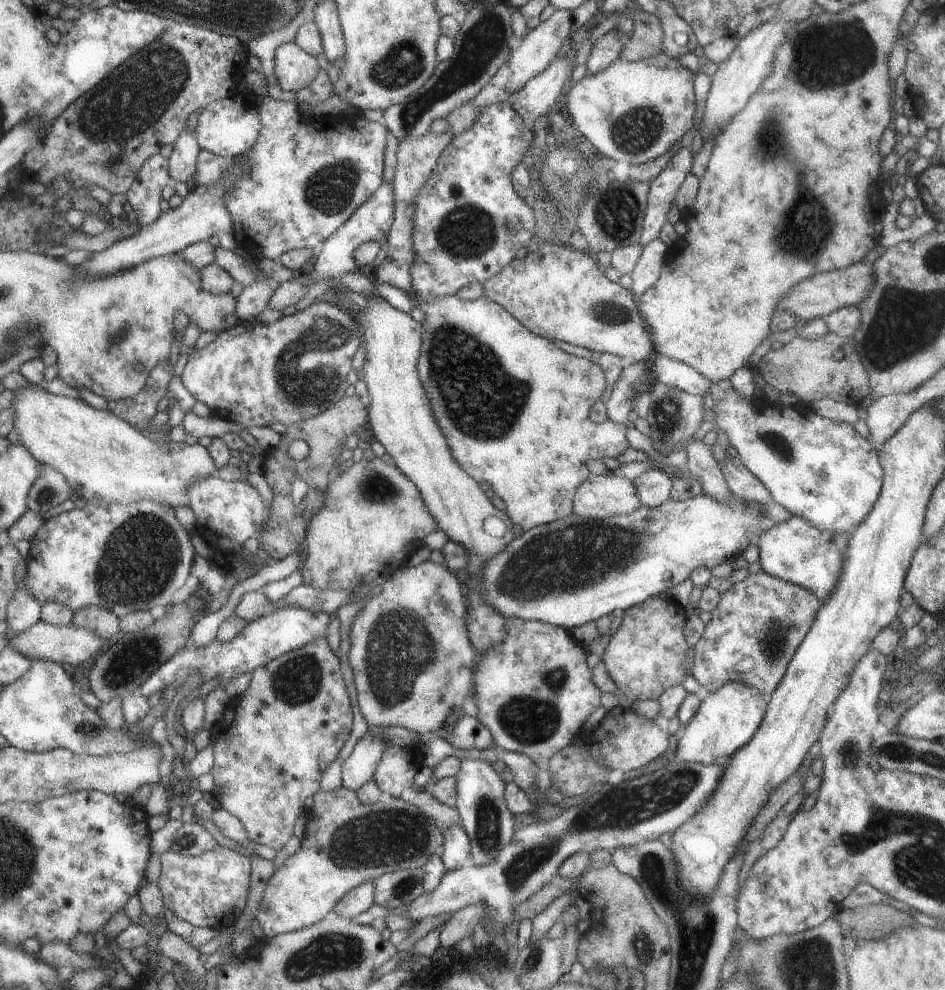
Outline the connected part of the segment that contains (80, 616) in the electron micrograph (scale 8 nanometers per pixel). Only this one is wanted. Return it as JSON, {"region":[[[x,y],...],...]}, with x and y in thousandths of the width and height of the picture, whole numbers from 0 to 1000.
{"region":[[[88,612],[77,620],[77,632],[96,634],[111,646],[115,646],[126,636],[126,624],[107,612]]]}

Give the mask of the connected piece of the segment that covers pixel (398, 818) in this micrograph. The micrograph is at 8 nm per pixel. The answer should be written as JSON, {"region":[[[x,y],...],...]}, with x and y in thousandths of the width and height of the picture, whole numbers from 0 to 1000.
{"region":[[[357,796],[348,802],[335,800],[325,812],[325,832],[319,844],[319,857],[302,867],[297,875],[285,885],[285,889],[280,891],[280,901],[272,913],[270,929],[274,931],[280,949],[287,949],[295,943],[321,939],[342,929],[363,907],[363,903],[367,903],[376,895],[382,895],[384,891],[397,891],[405,883],[418,879],[446,877],[454,865],[465,863],[469,853],[469,838],[441,820],[443,818],[439,814],[433,814],[424,806],[412,806],[405,812],[397,810],[393,814],[386,814],[378,808],[378,802],[367,796]]]}

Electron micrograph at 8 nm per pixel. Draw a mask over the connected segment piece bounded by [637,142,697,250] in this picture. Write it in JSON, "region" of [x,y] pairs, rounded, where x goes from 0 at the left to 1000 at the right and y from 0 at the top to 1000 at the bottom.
{"region":[[[729,143],[721,147],[721,152],[706,164],[706,168],[689,182],[689,190],[685,194],[685,208],[680,218],[678,238],[674,242],[676,251],[680,253],[689,242],[697,238],[702,226],[706,226],[706,212],[710,204],[714,204],[714,194],[723,180],[731,174],[731,166],[738,158],[731,156]]]}

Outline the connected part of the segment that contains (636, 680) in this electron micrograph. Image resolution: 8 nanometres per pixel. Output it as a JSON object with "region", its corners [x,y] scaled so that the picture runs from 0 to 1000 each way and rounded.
{"region":[[[702,600],[685,604],[676,612],[670,612],[657,620],[653,638],[647,640],[644,651],[636,657],[636,669],[642,683],[649,687],[653,701],[663,709],[695,707],[706,695],[719,693],[729,681],[725,675],[727,655],[723,642],[725,616],[708,608]]]}

